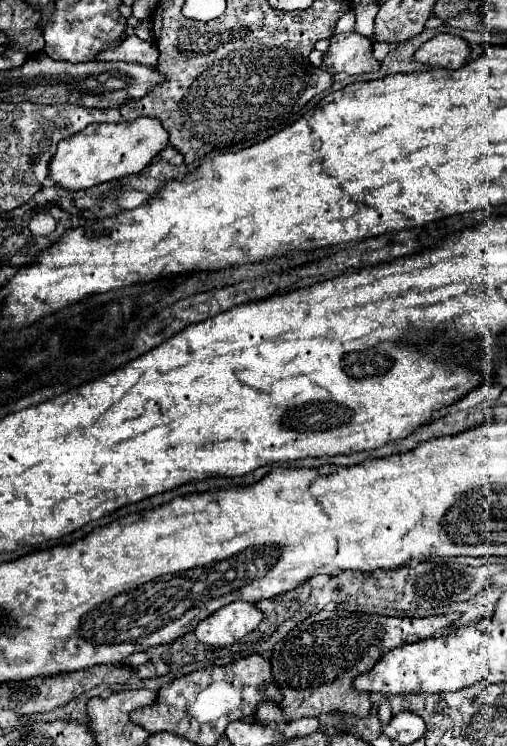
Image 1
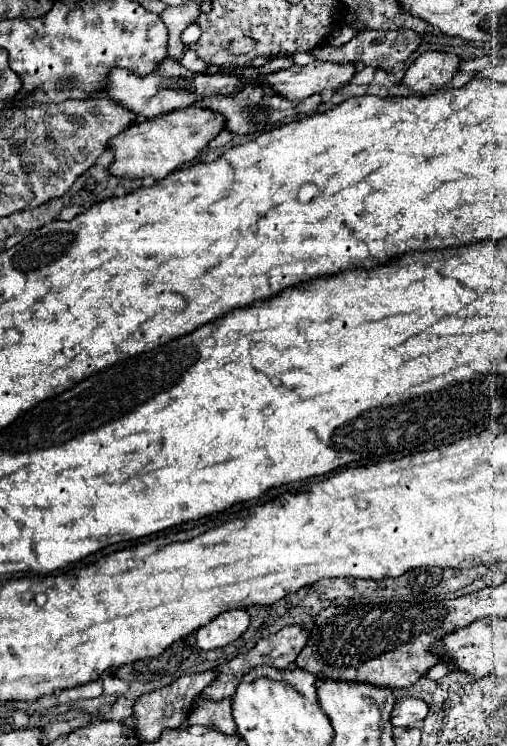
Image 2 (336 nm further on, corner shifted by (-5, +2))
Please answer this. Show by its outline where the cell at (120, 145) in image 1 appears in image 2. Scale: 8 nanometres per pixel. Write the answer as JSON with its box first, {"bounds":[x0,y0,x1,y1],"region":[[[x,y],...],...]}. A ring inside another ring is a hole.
{"bounds":[109,107,225,181],"region":[[[187,107],[175,113],[159,115],[155,119],[133,123],[109,145],[115,151],[115,161],[109,171],[121,179],[143,179],[151,175],[161,181],[169,173],[199,157],[199,153],[209,145],[209,141],[215,139],[223,129],[225,117],[215,111],[211,113],[207,107]]]}

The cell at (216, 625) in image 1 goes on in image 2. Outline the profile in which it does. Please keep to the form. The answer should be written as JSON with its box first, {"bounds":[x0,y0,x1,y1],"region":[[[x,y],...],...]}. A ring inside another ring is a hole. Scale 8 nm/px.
{"bounds":[197,609,249,651],"region":[[[243,609],[225,611],[197,631],[197,647],[209,651],[239,639],[249,627],[249,615]]]}

